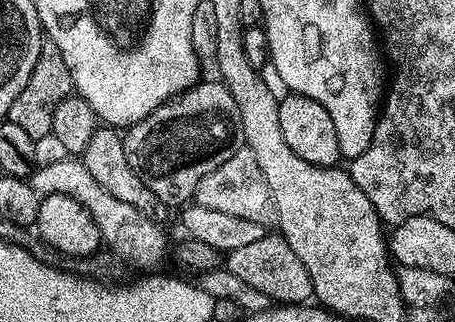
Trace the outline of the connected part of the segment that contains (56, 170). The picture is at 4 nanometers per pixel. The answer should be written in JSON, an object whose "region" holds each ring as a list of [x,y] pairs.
{"region":[[[69,157],[62,161],[56,161],[51,165],[46,165],[37,168],[29,176],[29,182],[36,192],[42,197],[46,195],[60,195],[71,197],[86,208],[94,218],[95,224],[98,225],[100,238],[106,247],[110,247],[118,256],[124,260],[138,266],[138,267],[152,267],[148,269],[154,269],[154,267],[160,264],[167,251],[168,251],[168,239],[165,233],[155,225],[156,221],[151,216],[142,215],[141,211],[136,206],[127,205],[124,201],[114,197],[113,194],[107,193],[106,189],[98,185],[98,181],[91,176],[90,171],[86,169],[83,160],[76,157]]]}

